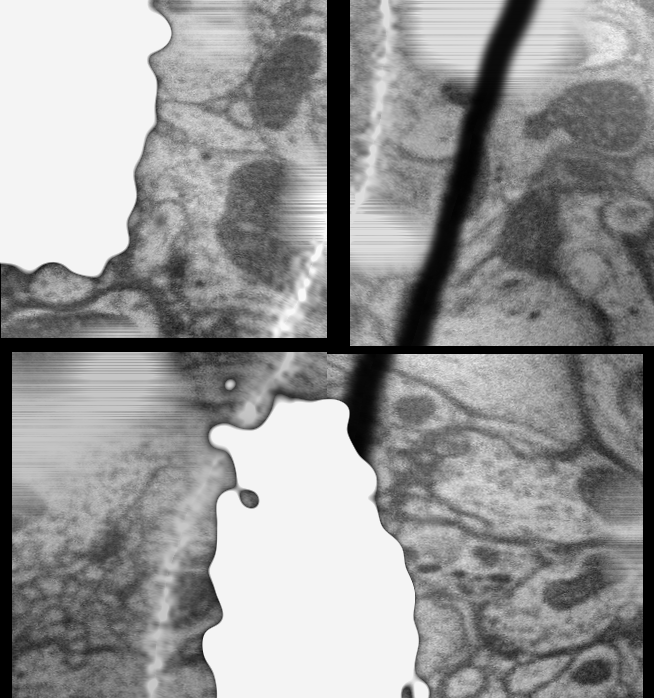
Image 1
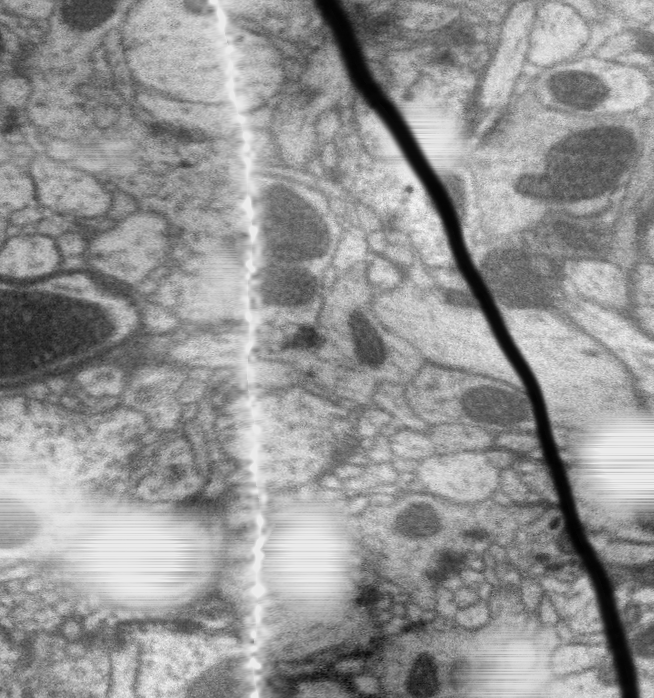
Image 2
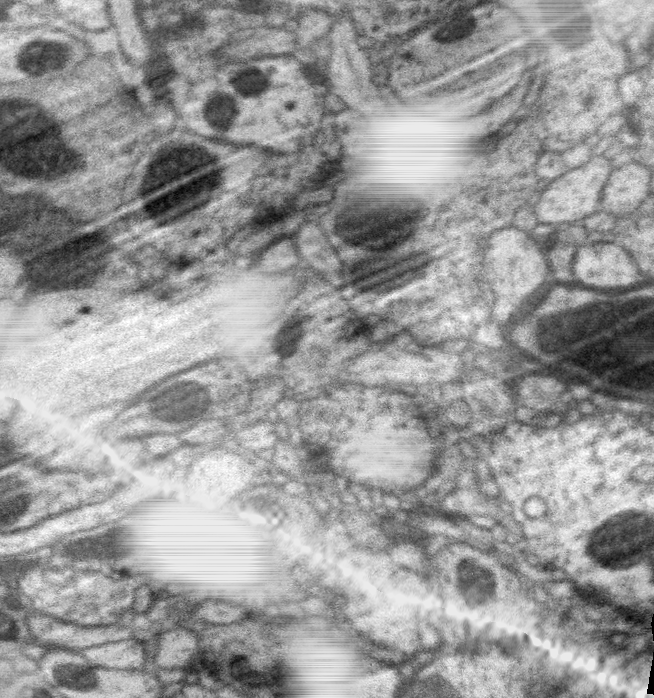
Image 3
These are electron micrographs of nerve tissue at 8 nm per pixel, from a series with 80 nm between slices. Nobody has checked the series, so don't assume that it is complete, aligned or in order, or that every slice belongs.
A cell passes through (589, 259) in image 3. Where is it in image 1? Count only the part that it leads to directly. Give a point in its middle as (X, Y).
(63, 283)

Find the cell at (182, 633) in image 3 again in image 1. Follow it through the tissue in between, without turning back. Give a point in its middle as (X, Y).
(462, 685)

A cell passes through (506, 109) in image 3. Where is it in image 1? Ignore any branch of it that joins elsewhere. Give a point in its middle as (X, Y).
(212, 129)

